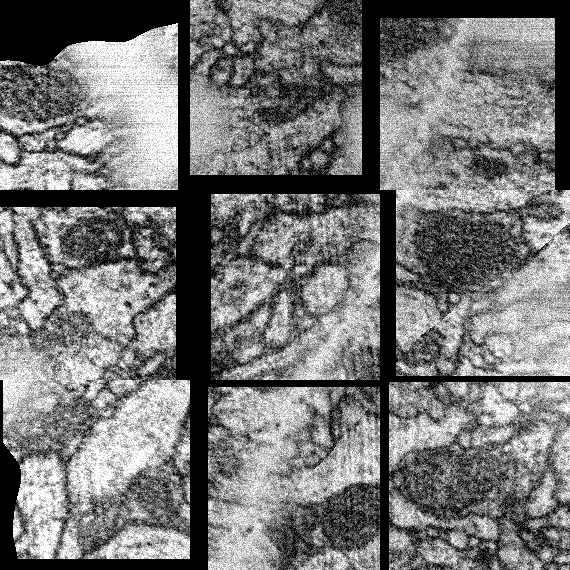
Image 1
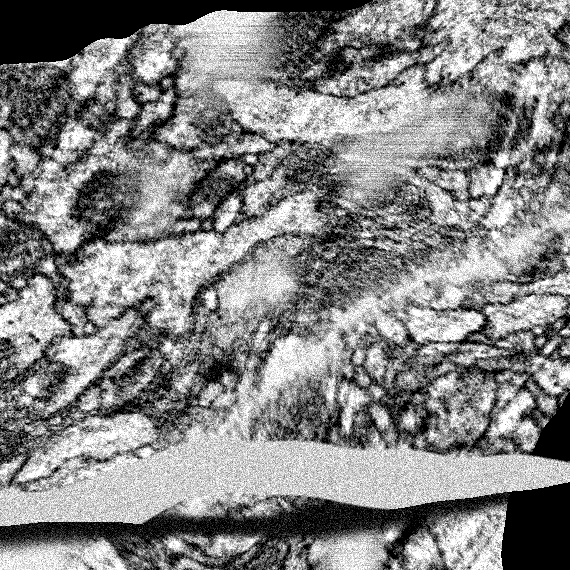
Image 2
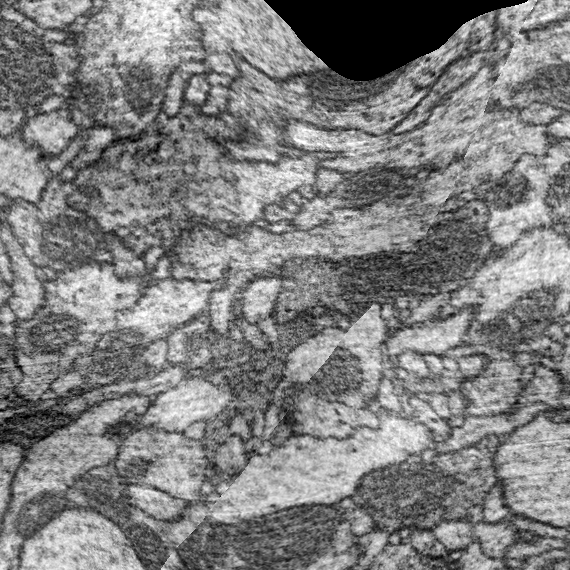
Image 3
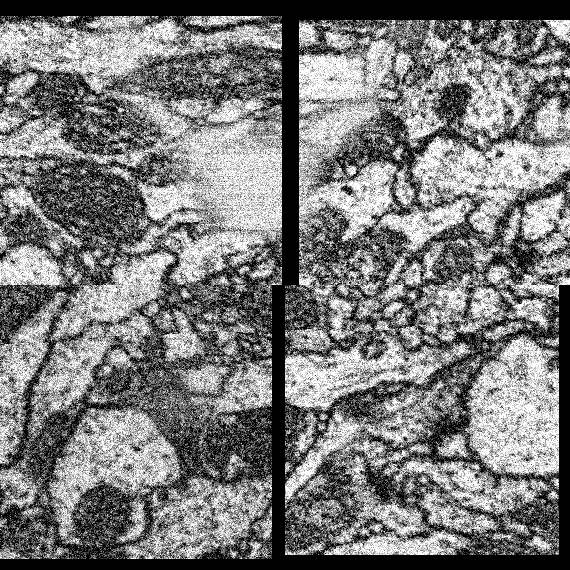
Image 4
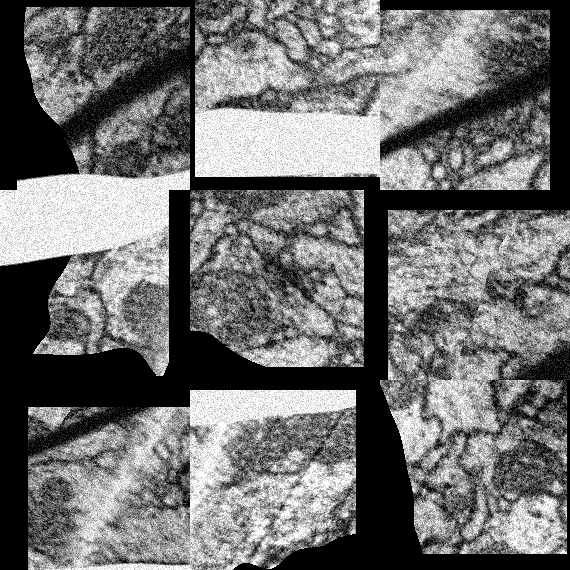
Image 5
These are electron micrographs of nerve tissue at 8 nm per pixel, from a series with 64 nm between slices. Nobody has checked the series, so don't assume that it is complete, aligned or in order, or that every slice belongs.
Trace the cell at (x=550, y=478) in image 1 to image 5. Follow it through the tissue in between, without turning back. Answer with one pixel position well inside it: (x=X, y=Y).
(x=344, y=230)

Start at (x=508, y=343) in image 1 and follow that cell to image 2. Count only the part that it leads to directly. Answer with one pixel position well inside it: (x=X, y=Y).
(x=376, y=364)

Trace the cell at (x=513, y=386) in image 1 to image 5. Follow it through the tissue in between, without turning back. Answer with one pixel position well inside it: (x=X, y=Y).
(x=310, y=31)

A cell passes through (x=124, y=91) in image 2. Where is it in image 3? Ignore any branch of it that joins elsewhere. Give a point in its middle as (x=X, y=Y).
(x=174, y=91)

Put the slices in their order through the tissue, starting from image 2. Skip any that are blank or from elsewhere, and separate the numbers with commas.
2, 4, 5, 3, 1

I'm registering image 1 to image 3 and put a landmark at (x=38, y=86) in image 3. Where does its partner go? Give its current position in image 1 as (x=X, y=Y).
(x=66, y=112)

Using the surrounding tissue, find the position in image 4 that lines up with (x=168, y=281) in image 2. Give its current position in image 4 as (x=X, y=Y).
(x=482, y=184)

